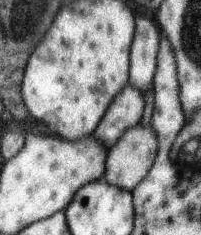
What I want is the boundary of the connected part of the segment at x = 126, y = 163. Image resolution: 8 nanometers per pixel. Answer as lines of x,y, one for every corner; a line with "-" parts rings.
150,124
137,125
125,130
119,141
112,145
106,157
105,181
132,191
149,173
158,152
158,137

